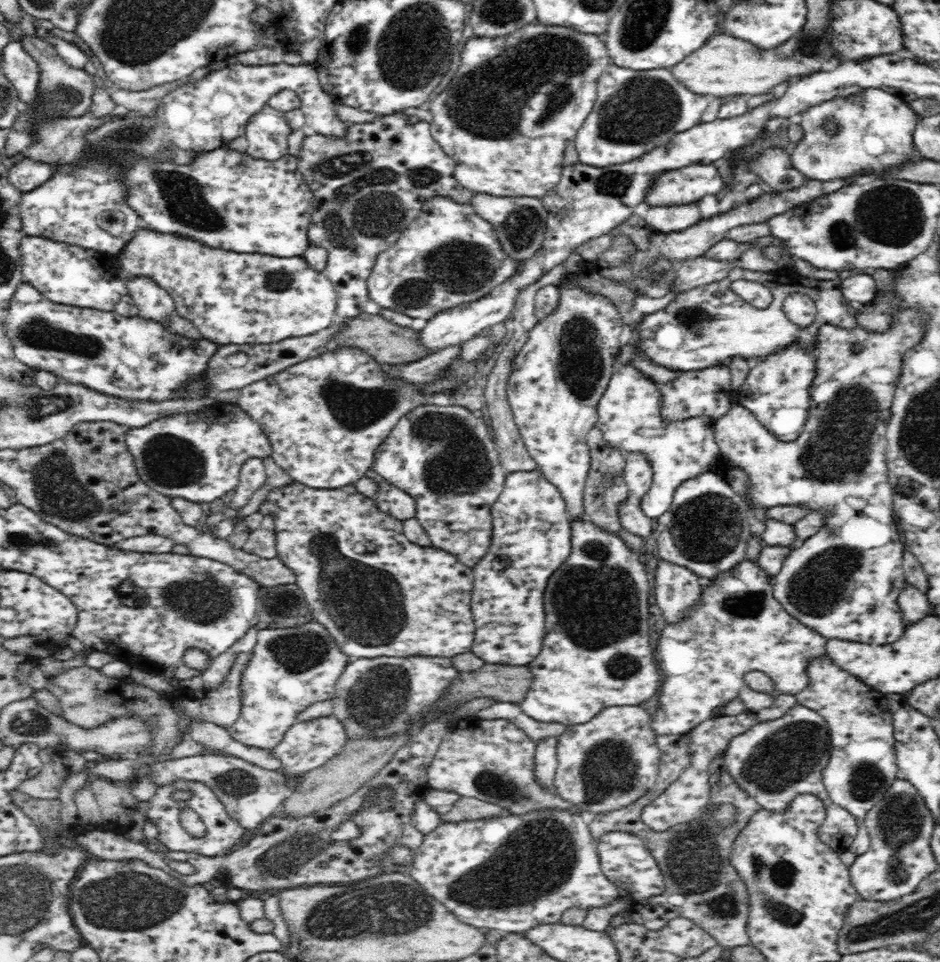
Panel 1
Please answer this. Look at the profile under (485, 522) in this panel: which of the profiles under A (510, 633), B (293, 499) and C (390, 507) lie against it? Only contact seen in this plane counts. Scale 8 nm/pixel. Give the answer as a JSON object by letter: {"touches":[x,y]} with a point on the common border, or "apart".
{"A":{"touches":[491,520]},"B":{"touches":[453,555]},"C":{"touches":[398,488]}}

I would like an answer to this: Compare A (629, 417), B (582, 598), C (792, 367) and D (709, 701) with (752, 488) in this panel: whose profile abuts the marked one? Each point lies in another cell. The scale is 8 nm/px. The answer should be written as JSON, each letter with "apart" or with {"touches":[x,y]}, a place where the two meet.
{"A":{"touches":[715,438]},"B":"apart","C":{"touches":[805,419]},"D":{"touches":[792,615]}}

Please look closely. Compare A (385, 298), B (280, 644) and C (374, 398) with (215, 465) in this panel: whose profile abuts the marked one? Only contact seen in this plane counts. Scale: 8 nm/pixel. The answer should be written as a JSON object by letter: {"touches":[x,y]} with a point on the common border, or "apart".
{"A":"apart","B":"apart","C":{"touches":[258,424]}}

